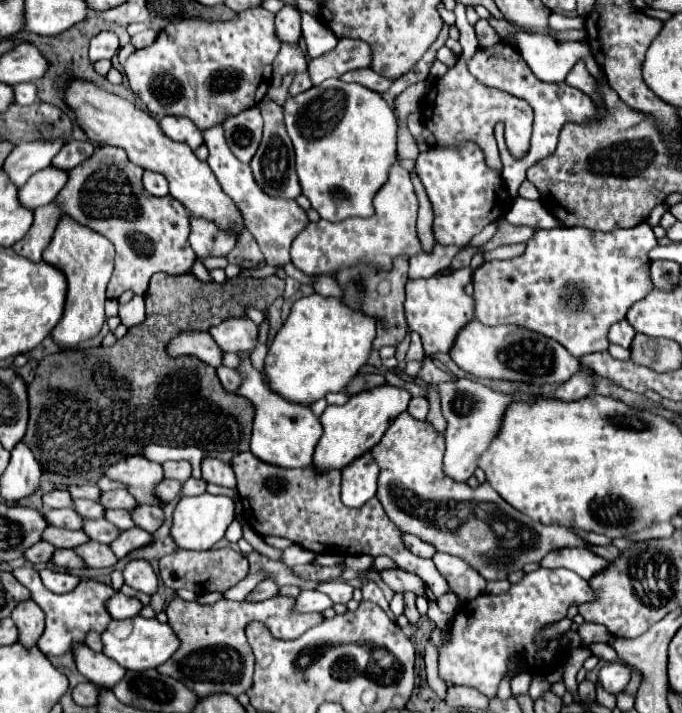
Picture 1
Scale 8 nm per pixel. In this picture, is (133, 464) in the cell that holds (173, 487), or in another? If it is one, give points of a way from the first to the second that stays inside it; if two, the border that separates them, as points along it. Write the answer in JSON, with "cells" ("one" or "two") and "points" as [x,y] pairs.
{"cells":"two","points":[[163,478],[159,483],[156,483],[156,486],[154,487],[154,495],[163,503],[163,506]]}

